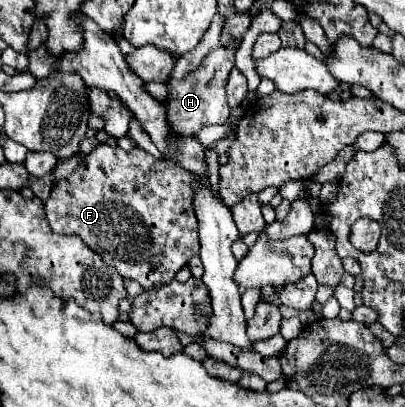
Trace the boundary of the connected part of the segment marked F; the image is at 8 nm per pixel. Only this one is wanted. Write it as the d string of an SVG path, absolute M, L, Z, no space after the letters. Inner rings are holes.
M99 144L85 156L81 166L65 178L65 182L57 182L45 202L45 212L53 232L81 236L83 242L93 252L101 254L107 264L115 266L123 278L131 278L143 288L153 288L155 284L171 282L175 274L199 254L197 214L193 214L193 186L197 182L205 184L205 178L189 174L173 162L157 160L139 148L125 152L119 146L113 148L109 144Z

